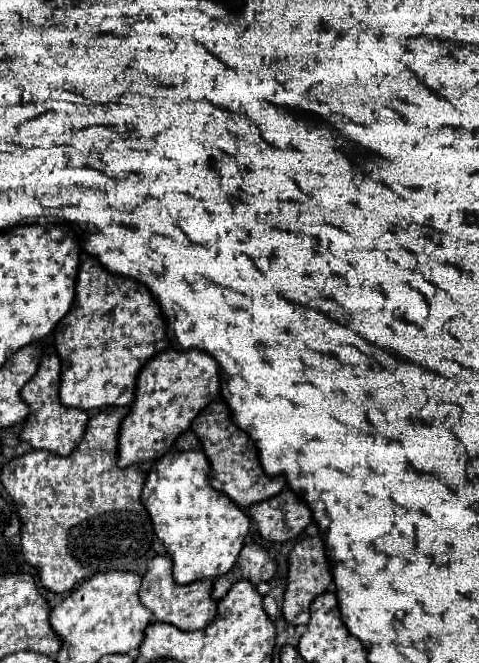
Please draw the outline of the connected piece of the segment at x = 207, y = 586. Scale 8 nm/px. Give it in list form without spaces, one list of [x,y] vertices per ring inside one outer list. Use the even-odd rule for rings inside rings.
[[[169,557],[149,559],[147,573],[143,575],[141,589],[139,589],[139,601],[153,613],[153,617],[157,621],[171,623],[185,631],[203,629],[209,623],[209,619],[215,617],[215,609],[217,609],[217,601],[211,597],[213,581],[201,579],[201,581],[195,581],[189,585],[177,585],[171,577],[171,569],[173,569],[173,563]]]

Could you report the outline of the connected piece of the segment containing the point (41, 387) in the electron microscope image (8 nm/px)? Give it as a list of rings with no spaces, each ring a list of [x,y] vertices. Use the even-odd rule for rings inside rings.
[[[45,355],[33,379],[21,389],[21,399],[29,405],[29,415],[25,419],[19,439],[29,443],[33,449],[43,449],[43,451],[67,457],[77,447],[77,443],[83,439],[89,417],[85,411],[77,411],[73,407],[61,405],[59,381],[61,381],[61,359],[57,355]]]

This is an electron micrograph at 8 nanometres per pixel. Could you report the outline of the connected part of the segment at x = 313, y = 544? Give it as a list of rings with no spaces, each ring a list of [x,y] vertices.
[[[303,537],[295,543],[295,547],[289,553],[289,573],[287,573],[287,587],[283,595],[283,617],[291,625],[307,625],[309,621],[309,605],[313,599],[325,591],[329,591],[333,585],[331,579],[331,567],[325,555],[325,547],[321,537]]]

